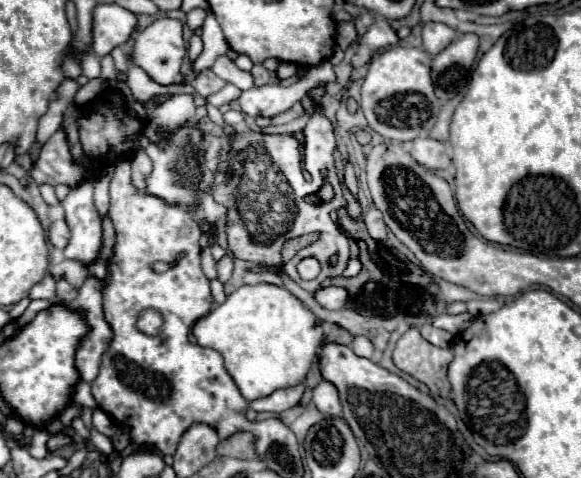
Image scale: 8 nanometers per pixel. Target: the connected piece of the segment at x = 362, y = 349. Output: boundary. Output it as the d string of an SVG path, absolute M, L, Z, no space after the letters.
M359 336L359 338L353 340L353 350L355 350L355 354L365 356L365 358L371 358L371 356L373 356L373 346L371 346L371 342L369 342L367 338L363 338L363 336Z

